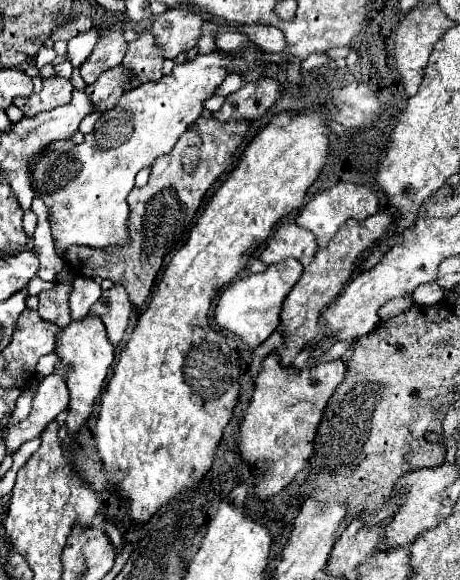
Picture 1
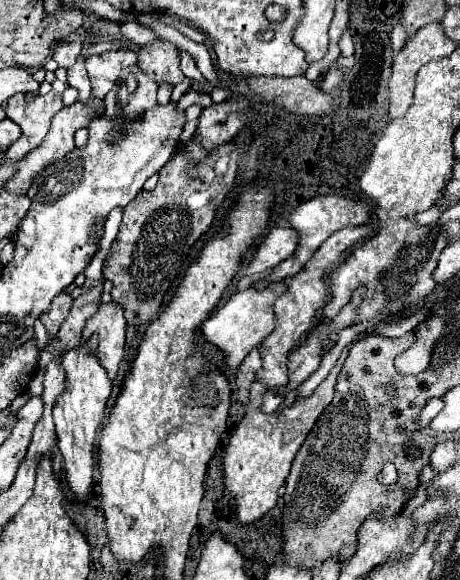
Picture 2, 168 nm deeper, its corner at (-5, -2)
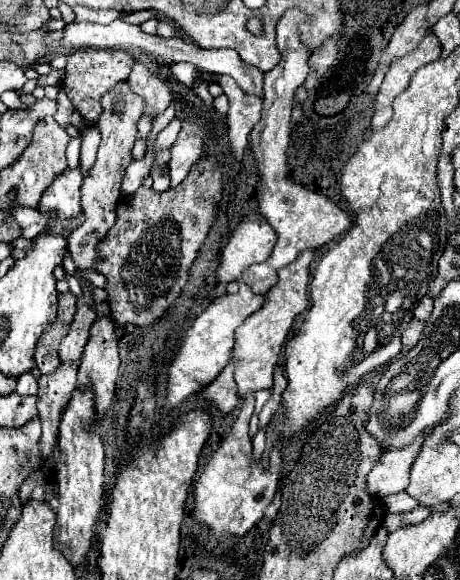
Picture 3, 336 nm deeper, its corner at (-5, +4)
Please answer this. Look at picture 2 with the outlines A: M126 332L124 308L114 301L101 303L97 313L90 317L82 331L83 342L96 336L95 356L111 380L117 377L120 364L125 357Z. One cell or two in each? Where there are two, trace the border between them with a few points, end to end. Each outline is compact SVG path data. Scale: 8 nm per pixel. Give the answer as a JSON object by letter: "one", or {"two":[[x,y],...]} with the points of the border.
{"A":"one"}

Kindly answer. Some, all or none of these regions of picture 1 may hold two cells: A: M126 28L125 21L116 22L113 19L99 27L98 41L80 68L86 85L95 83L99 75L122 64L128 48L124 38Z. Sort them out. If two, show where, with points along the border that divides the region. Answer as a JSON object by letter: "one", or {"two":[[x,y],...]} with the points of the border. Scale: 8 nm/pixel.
{"A":"one"}

